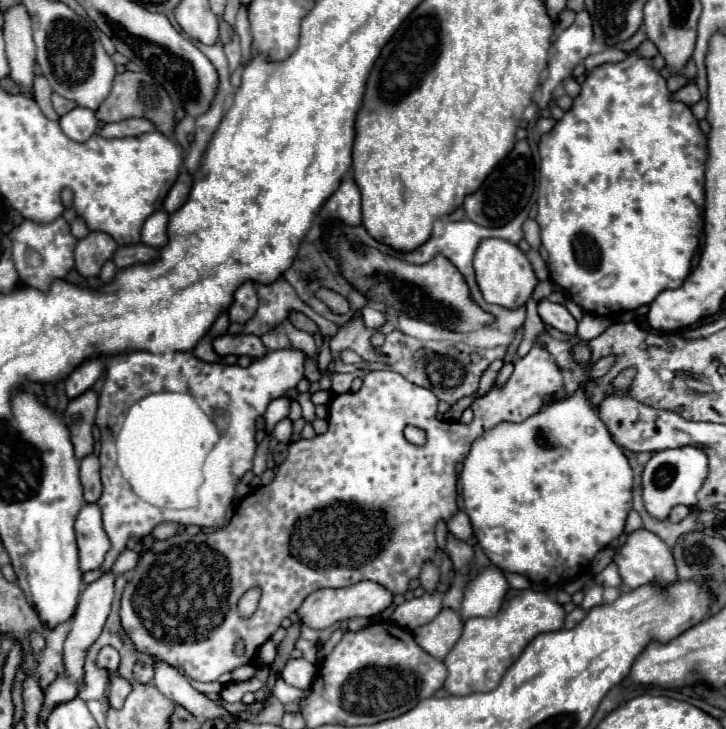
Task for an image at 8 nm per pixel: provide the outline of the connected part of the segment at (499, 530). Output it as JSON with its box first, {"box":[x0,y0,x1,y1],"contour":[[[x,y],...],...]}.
{"box":[461,389,633,585],"contour":[[[577,389],[569,399],[563,401],[555,401],[545,405],[539,413],[531,415],[529,419],[521,421],[521,423],[509,423],[503,421],[499,425],[495,425],[493,429],[485,431],[471,447],[469,455],[463,461],[463,473],[461,473],[461,495],[465,501],[465,511],[471,519],[471,527],[473,527],[473,535],[479,541],[479,547],[483,549],[483,553],[491,559],[493,565],[497,565],[499,569],[507,571],[507,573],[519,573],[523,577],[527,577],[531,583],[541,583],[541,585],[559,585],[565,581],[565,573],[567,579],[577,577],[583,573],[585,563],[589,569],[589,563],[593,561],[593,557],[611,545],[613,539],[617,539],[623,529],[625,529],[625,519],[627,513],[631,511],[631,489],[633,489],[633,471],[629,467],[629,461],[623,453],[623,449],[619,445],[615,445],[615,441],[611,439],[607,427],[603,425],[603,421],[599,419],[599,415],[593,411],[593,407],[587,403],[583,389]]]}

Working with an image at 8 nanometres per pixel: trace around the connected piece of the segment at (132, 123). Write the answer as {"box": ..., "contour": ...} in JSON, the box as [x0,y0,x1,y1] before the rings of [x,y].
{"box":[101,117,155,137],"contour":[[[131,117],[131,119],[125,119],[125,121],[119,121],[119,123],[107,123],[103,129],[101,129],[101,135],[103,137],[137,137],[141,133],[149,133],[153,131],[155,125],[147,119],[137,119],[137,117]]]}

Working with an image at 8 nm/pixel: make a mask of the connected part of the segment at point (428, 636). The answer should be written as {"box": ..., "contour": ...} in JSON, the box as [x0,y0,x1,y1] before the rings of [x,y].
{"box":[415,609,463,661],"contour":[[[441,609],[441,613],[431,623],[415,631],[415,639],[429,655],[443,661],[445,655],[461,637],[461,631],[463,631],[461,615],[453,609]]]}

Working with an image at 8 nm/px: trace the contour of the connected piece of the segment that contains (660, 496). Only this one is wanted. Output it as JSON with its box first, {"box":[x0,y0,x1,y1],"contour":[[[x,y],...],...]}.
{"box":[643,447,707,521],"contour":[[[677,447],[657,451],[643,469],[643,503],[651,517],[663,521],[675,505],[697,505],[697,491],[707,477],[707,455],[699,447]]]}

